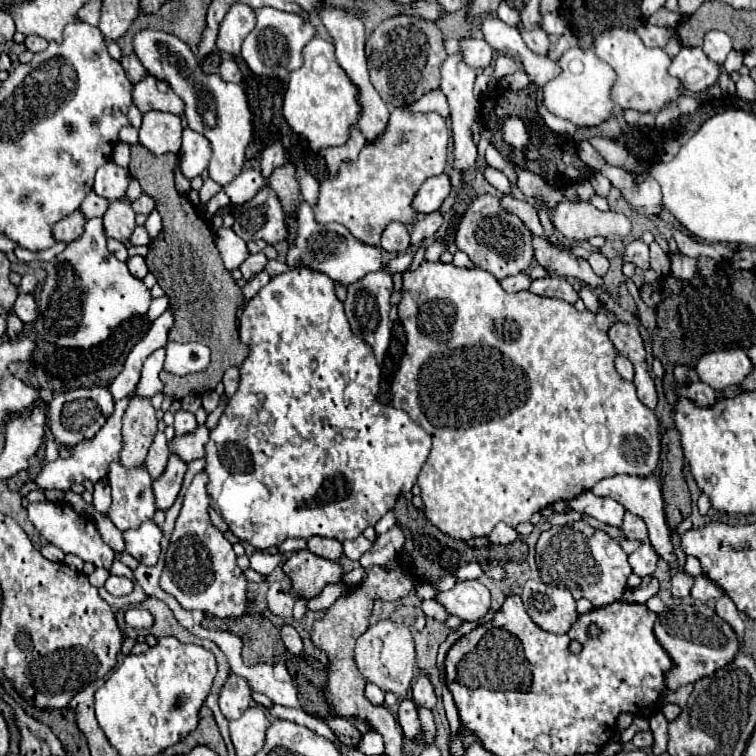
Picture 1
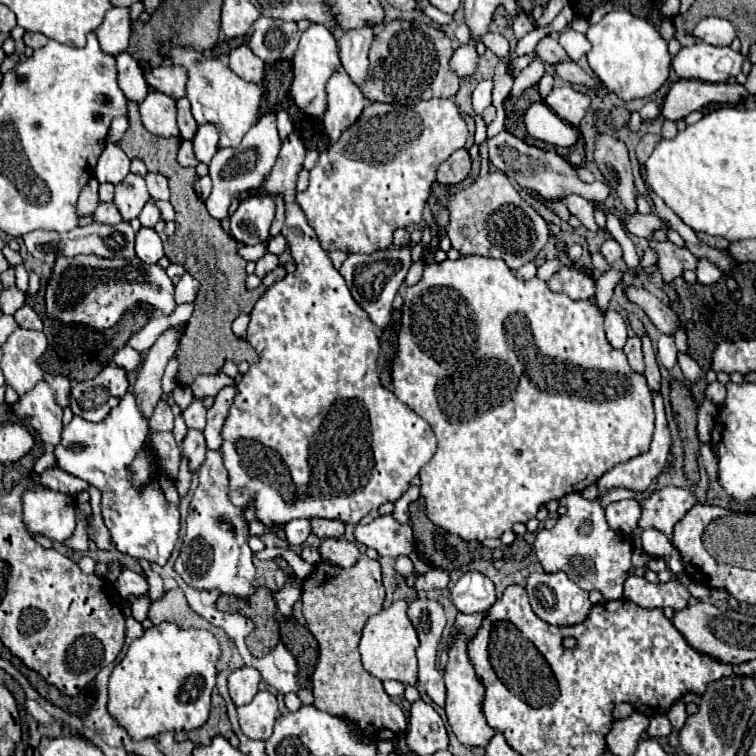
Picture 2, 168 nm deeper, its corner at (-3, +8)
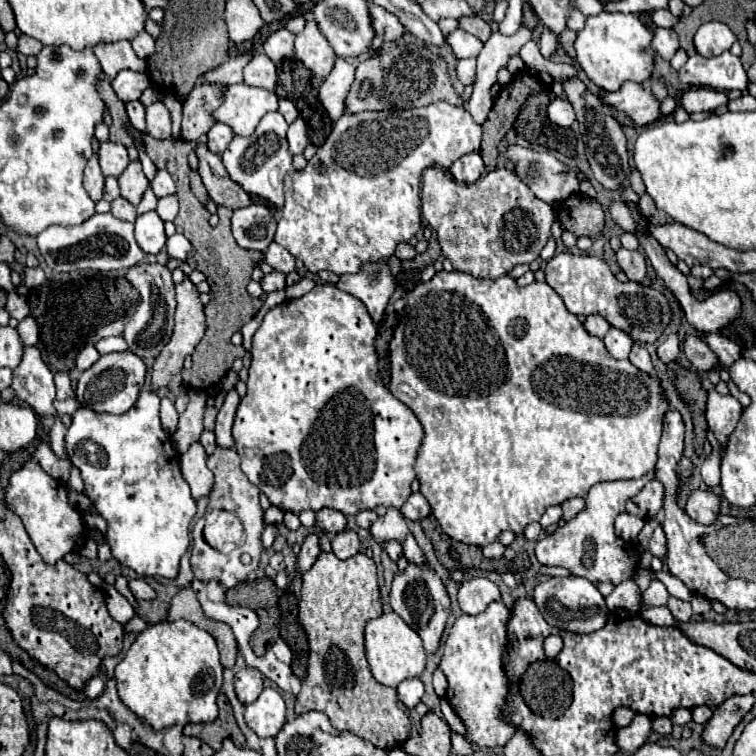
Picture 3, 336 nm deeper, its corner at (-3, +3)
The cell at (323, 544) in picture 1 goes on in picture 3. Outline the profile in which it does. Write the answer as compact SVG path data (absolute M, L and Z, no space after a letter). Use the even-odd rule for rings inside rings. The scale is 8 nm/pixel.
M323 507L317 511L317 521L315 521L319 531L325 531L329 535L335 535L345 529L347 517L341 511L331 511L329 507Z

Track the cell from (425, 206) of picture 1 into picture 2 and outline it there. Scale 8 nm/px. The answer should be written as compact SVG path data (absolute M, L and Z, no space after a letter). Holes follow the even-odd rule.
M457 150L437 168L437 182L443 186L453 186L459 184L467 178L471 170L471 158L467 150Z

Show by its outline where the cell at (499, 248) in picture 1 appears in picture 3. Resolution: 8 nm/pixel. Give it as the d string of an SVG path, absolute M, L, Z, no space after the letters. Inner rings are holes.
M429 167L423 173L421 185L421 213L435 229L443 257L447 257L455 271L465 271L473 277L497 279L507 275L515 265L531 263L539 257L541 249L551 237L551 225L555 221L551 205L535 197L535 193L515 175L511 169L495 169L475 183L457 183L445 169Z

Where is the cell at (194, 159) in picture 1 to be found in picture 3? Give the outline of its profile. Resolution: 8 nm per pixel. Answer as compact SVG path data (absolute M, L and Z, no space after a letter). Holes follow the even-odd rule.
M215 123L211 129L209 129L209 143L207 147L213 151L213 153L223 153L227 149L227 145L231 143L233 139L233 131L231 127L227 127L225 123Z

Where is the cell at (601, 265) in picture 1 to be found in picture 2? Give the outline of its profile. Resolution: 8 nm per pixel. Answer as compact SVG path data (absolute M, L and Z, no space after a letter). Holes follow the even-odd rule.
M607 238L605 240L605 244L601 246L601 254L603 254L603 258L607 260L607 264L609 266L613 266L623 254L621 254L621 246L613 240L613 238Z

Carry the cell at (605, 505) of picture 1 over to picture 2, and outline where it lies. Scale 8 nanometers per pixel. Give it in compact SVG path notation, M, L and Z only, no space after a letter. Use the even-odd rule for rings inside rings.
M627 498L627 500L619 500L619 502L609 504L605 508L605 514L607 514L609 526L615 532L631 534L637 528L637 520L641 516L641 510L639 510L639 502L635 502L633 498Z

